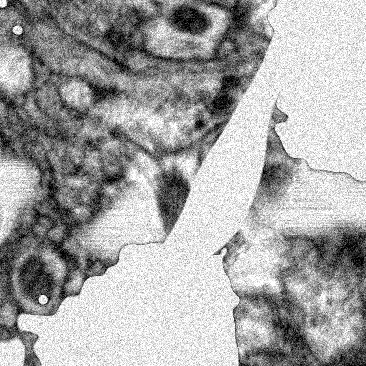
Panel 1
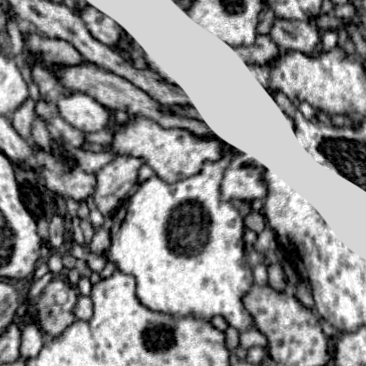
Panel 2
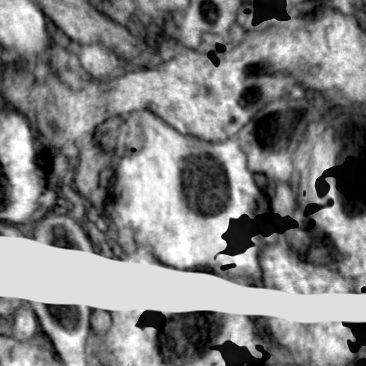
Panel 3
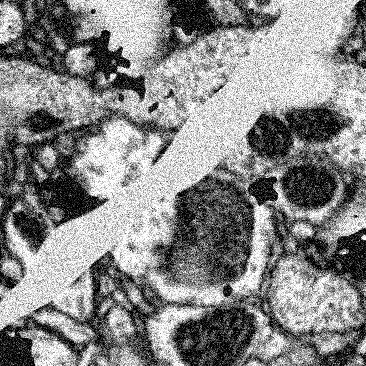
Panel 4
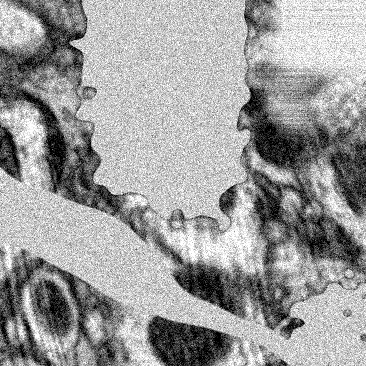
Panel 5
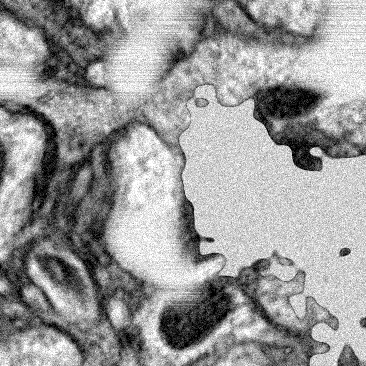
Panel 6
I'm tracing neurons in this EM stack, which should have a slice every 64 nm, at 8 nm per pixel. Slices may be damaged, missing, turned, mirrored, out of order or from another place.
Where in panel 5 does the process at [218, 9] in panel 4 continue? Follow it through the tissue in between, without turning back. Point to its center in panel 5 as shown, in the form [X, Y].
[257, 8]

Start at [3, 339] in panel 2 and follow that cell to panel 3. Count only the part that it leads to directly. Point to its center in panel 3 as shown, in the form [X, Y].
[25, 325]

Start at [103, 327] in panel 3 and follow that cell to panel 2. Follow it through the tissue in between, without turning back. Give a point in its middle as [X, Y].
[84, 310]

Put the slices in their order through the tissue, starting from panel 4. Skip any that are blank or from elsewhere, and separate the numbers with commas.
4, 6, 5, 3, 1, 2

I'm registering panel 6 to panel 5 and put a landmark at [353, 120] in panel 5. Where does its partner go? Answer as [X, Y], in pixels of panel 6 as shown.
[357, 123]

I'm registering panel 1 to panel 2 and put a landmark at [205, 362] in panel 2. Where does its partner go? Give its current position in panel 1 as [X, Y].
[249, 335]

